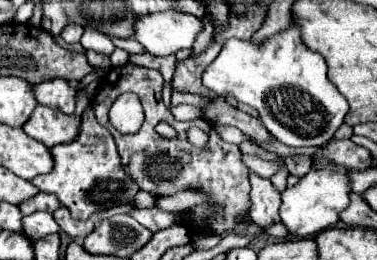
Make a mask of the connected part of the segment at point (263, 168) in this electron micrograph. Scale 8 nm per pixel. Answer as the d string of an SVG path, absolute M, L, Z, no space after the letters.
M242 155L242 163L256 175L264 177L264 179L270 179L274 173L276 173L276 163L270 163L270 161L264 161L256 155Z

